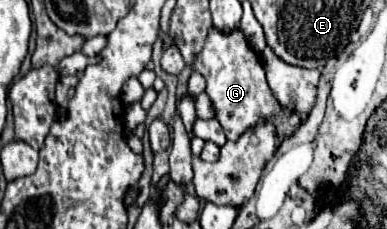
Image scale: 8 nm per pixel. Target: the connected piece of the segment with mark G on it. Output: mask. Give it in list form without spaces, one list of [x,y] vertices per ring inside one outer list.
[[[210,28],[202,52],[194,56],[192,68],[204,76],[206,94],[214,104],[216,120],[222,124],[228,140],[238,140],[246,128],[254,128],[254,124],[262,124],[262,120],[270,120],[270,124],[274,124],[278,138],[292,136],[302,124],[302,118],[296,112],[274,100],[274,92],[270,92],[270,86],[266,84],[260,56],[250,48],[242,30],[222,34],[216,28]]]

